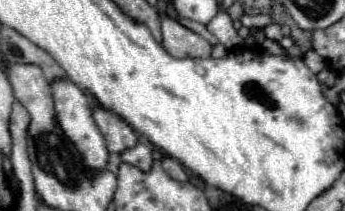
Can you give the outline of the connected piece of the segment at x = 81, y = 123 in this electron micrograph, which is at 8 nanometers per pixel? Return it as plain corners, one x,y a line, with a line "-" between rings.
62,80
62,84
52,84
52,96
54,96
54,106
56,106
56,120
58,120
60,128
64,130
64,134
68,136
68,140
76,146
78,154
82,156
82,166
88,168
90,172
104,170
106,160
108,160
108,150
106,150
104,136
98,132
98,128
90,116
90,102
88,102
86,94
74,82

